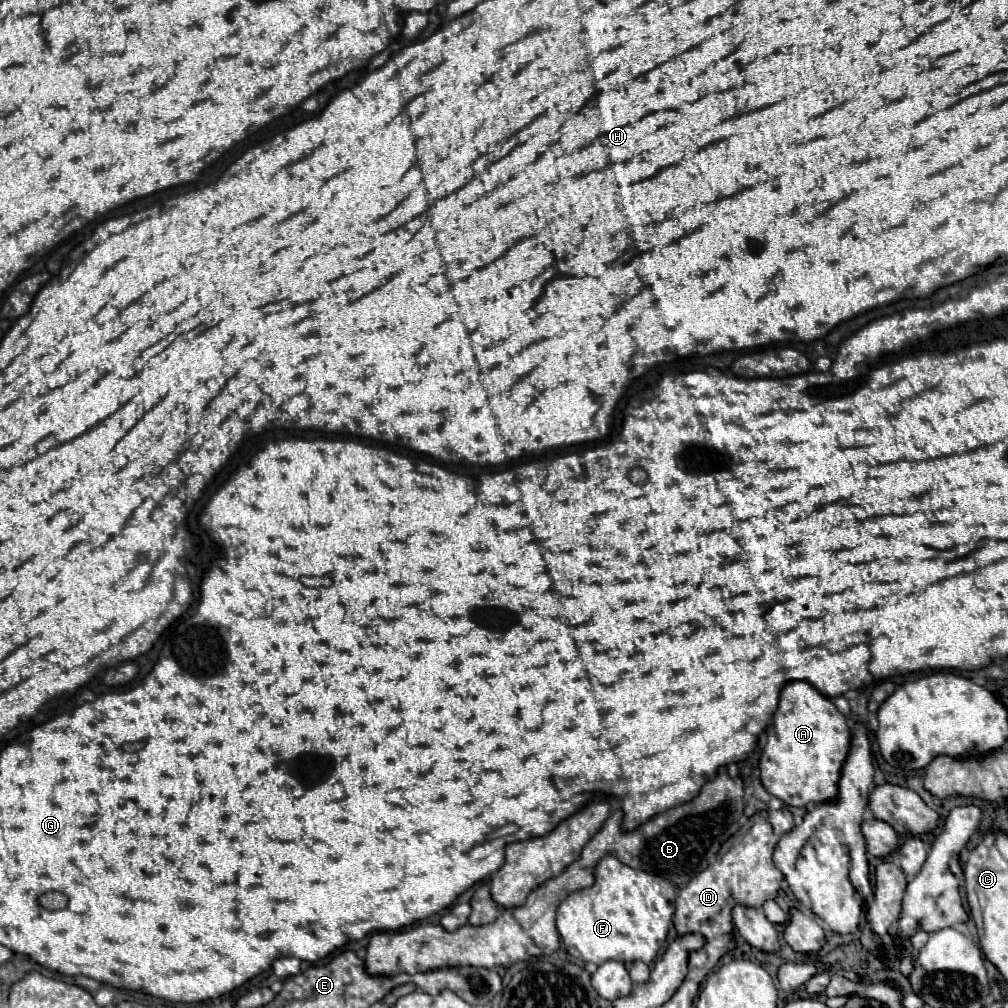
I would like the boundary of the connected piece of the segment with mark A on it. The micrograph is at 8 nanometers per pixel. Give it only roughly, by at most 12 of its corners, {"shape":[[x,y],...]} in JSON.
{"shape":[[790,681],[760,757],[786,805],[834,799],[850,727],[830,697]]}

